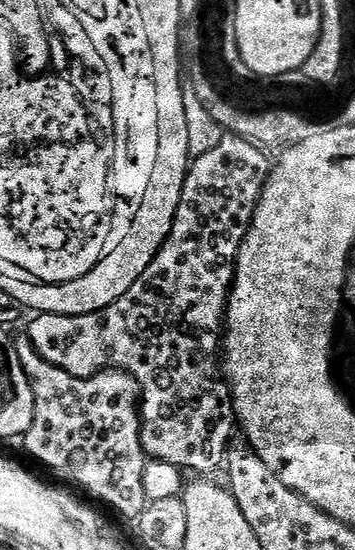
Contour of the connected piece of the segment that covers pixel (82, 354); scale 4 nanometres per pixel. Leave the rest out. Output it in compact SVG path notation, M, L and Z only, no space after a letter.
M226 133L223 139L219 139L219 144L212 151L207 151L207 155L199 155L192 158L187 179L183 183L183 199L179 199L179 211L175 211L175 223L171 227L171 235L163 243L161 250L155 255L151 267L139 275L139 279L111 307L103 311L95 311L91 315L51 315L50 313L37 313L34 321L29 325L27 340L33 344L33 349L47 363L59 367L76 377L93 377L96 373L104 373L106 369L119 369L137 380L137 386L141 388L141 442L145 448L146 458L171 463L176 469L197 473L193 475L213 475L217 468L224 466L227 461L227 454L231 448L229 440L235 433L235 414L233 411L233 395L230 382L221 374L223 366L223 326L225 314L229 307L229 293L233 290L233 276L237 270L237 256L239 247L251 227L251 221L257 210L257 204L261 198L261 192L267 182L271 172L270 154L261 146L251 143L234 133Z

